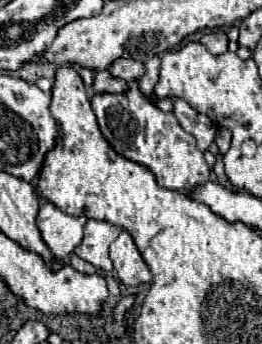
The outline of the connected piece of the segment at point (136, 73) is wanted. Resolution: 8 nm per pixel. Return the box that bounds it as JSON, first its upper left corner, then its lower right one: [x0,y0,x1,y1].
[110,58,144,80]

